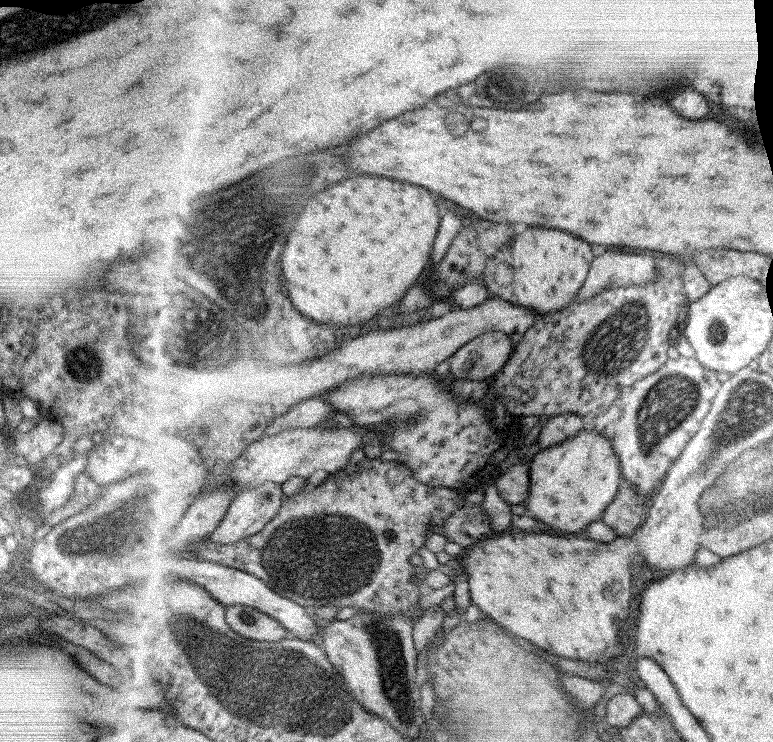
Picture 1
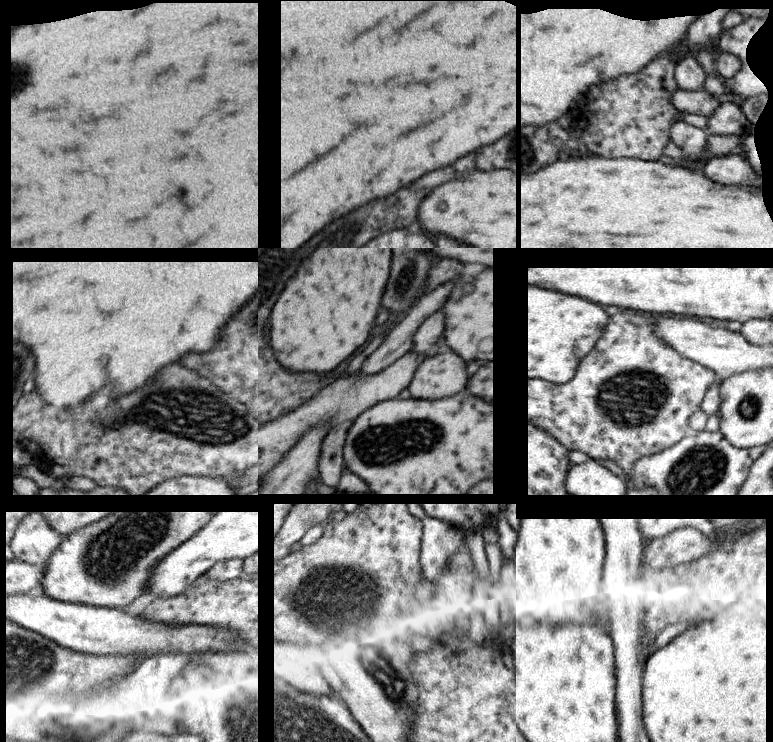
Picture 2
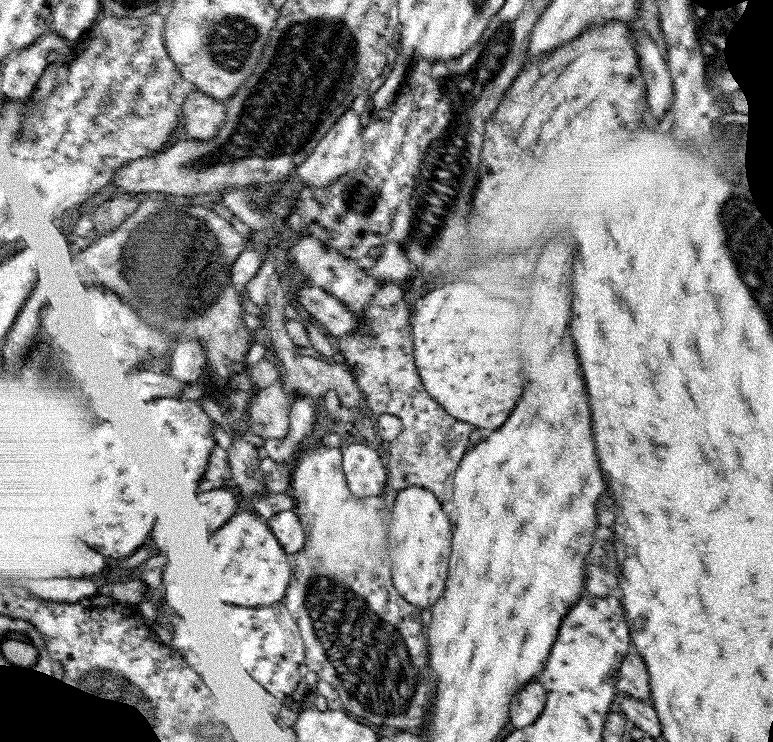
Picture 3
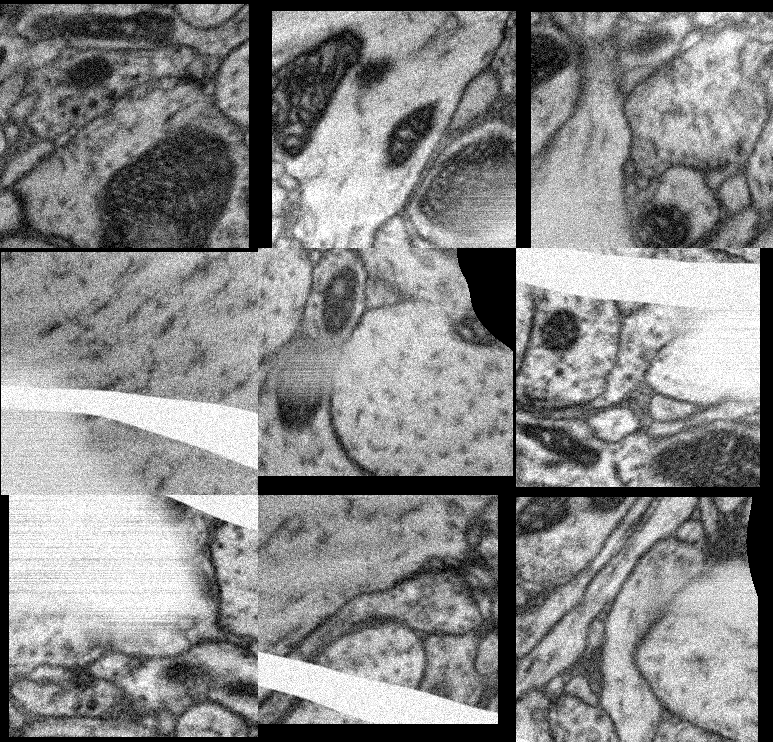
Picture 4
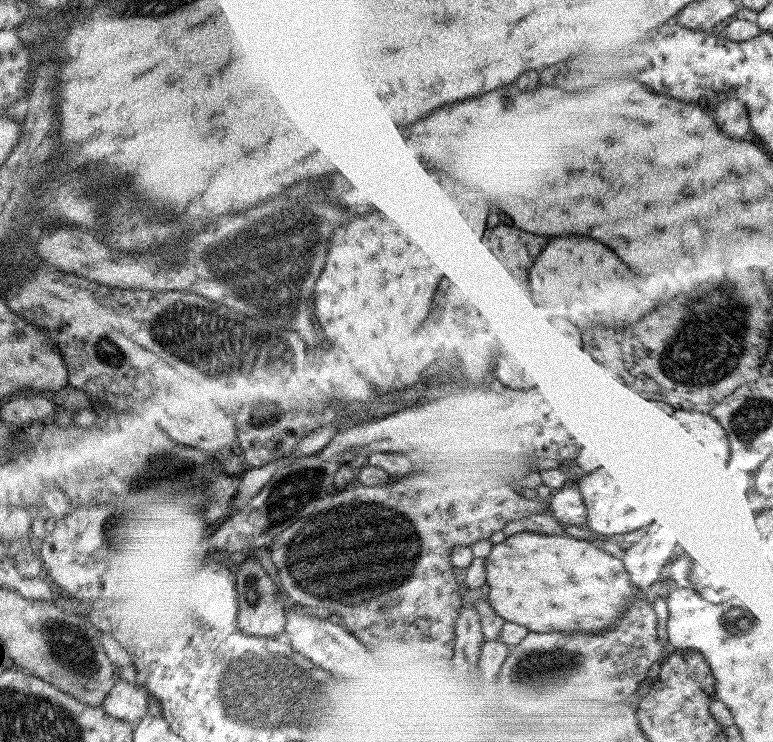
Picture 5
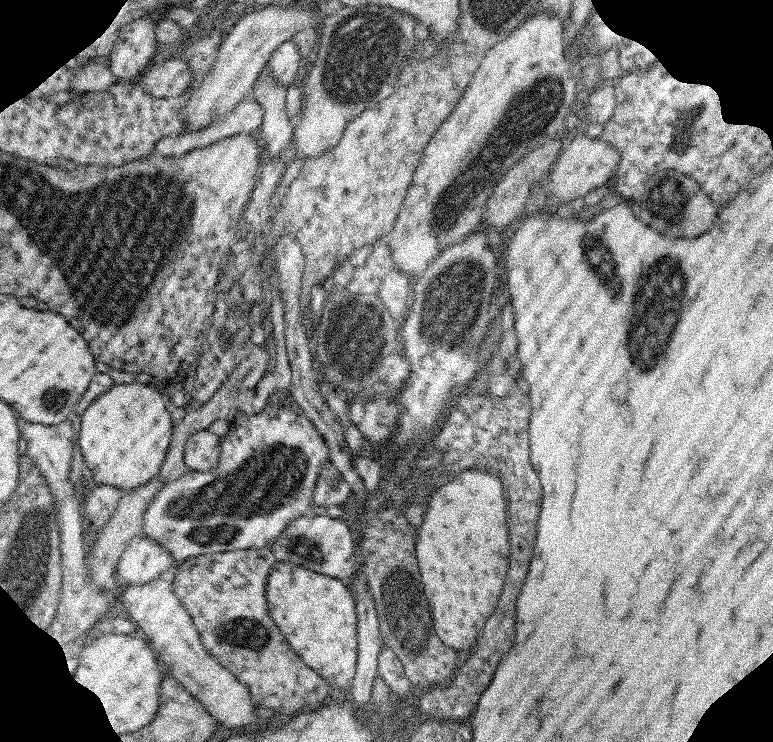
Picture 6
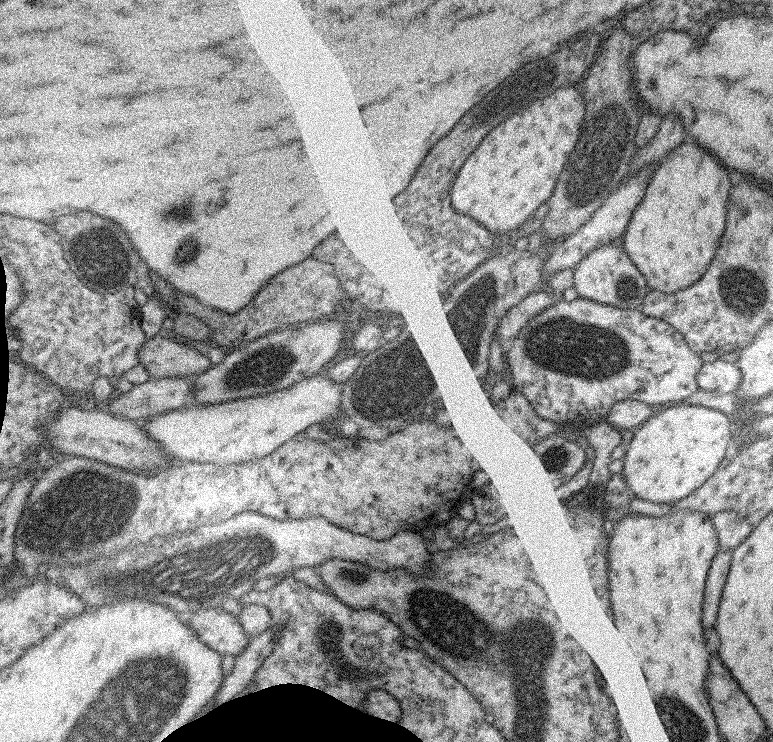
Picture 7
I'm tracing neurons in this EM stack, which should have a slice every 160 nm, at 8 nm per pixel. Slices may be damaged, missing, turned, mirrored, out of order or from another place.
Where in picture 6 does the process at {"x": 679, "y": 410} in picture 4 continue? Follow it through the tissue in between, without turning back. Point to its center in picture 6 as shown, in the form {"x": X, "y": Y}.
{"x": 52, "y": 447}

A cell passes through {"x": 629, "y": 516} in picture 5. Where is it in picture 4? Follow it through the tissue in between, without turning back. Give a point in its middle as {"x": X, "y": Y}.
{"x": 261, "y": 291}

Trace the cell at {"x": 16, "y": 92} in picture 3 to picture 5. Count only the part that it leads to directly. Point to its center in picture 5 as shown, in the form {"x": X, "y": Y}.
{"x": 154, "y": 737}

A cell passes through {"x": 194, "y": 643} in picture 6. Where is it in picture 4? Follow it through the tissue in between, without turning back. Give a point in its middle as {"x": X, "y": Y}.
{"x": 663, "y": 569}

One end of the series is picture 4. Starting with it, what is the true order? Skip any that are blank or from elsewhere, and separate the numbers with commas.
4, 6, 7, 2, 1, 5, 3

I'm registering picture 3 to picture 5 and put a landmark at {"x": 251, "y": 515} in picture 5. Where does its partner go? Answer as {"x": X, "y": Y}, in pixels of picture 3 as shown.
{"x": 236, "y": 173}

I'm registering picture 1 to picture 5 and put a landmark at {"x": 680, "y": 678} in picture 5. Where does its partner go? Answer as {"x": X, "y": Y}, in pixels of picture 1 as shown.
{"x": 654, "y": 692}

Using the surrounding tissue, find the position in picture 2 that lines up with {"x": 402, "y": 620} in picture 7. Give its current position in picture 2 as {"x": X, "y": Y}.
{"x": 357, "y": 717}

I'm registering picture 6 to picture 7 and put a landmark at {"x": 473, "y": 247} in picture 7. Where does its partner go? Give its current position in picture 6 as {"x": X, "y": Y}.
{"x": 427, "y": 454}

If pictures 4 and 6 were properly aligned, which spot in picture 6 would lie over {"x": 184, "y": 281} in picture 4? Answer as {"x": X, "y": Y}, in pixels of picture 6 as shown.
{"x": 719, "y": 604}

